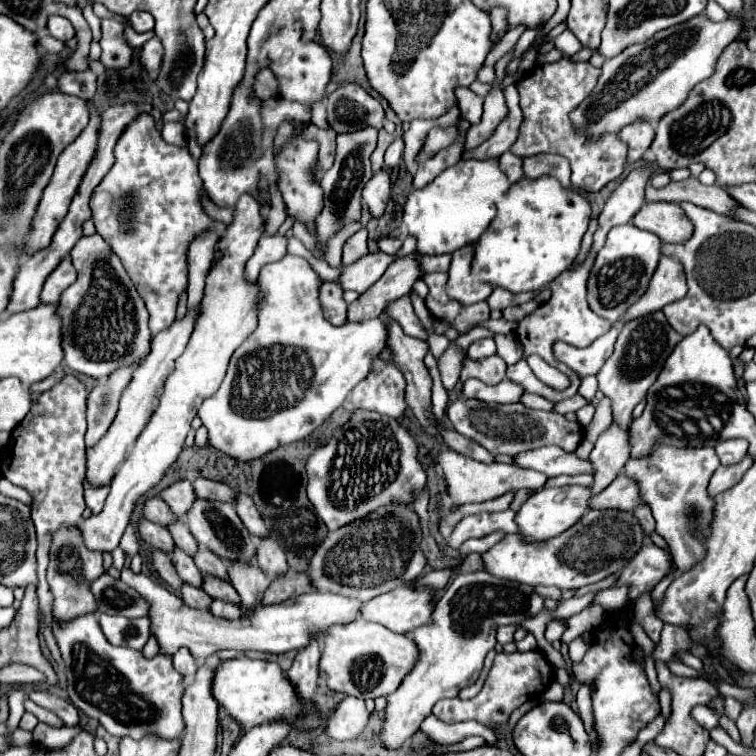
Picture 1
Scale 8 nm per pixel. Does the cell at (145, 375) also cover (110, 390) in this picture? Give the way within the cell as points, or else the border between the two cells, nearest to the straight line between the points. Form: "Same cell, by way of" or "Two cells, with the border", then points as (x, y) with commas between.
Two cells, with the border (87, 445), (98, 443), (113, 424), (119, 410), (122, 394), (124, 394), (125, 389), (129, 386), (138, 364)

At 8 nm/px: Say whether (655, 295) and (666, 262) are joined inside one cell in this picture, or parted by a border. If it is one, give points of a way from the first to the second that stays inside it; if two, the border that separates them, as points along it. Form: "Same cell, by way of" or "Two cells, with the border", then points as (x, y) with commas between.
Same cell, by way of (669, 279)

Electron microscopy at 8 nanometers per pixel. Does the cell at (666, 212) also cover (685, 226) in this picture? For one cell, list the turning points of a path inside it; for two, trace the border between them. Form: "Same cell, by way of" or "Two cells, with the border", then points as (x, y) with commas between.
Same cell, by way of (672, 224)

